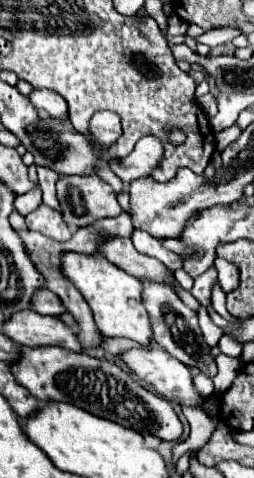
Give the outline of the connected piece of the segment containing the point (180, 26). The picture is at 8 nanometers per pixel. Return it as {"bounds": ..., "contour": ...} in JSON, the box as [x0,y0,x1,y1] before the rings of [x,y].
{"bounds":[167,16,189,36],"contour":[[[173,16],[169,17],[167,34],[169,36],[178,36],[186,34],[189,24],[186,21],[180,19],[180,17]]]}

